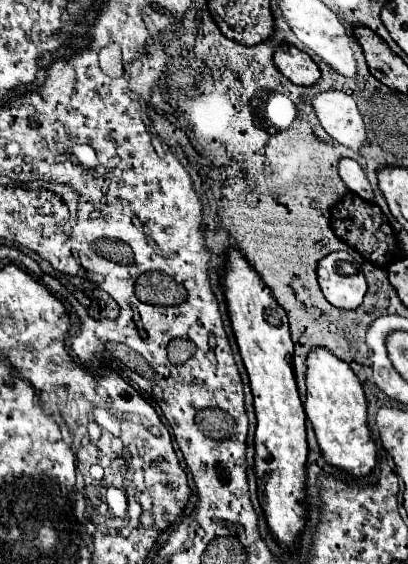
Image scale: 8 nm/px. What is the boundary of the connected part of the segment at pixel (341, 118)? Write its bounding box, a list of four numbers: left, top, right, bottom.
[314,91,366,151]

